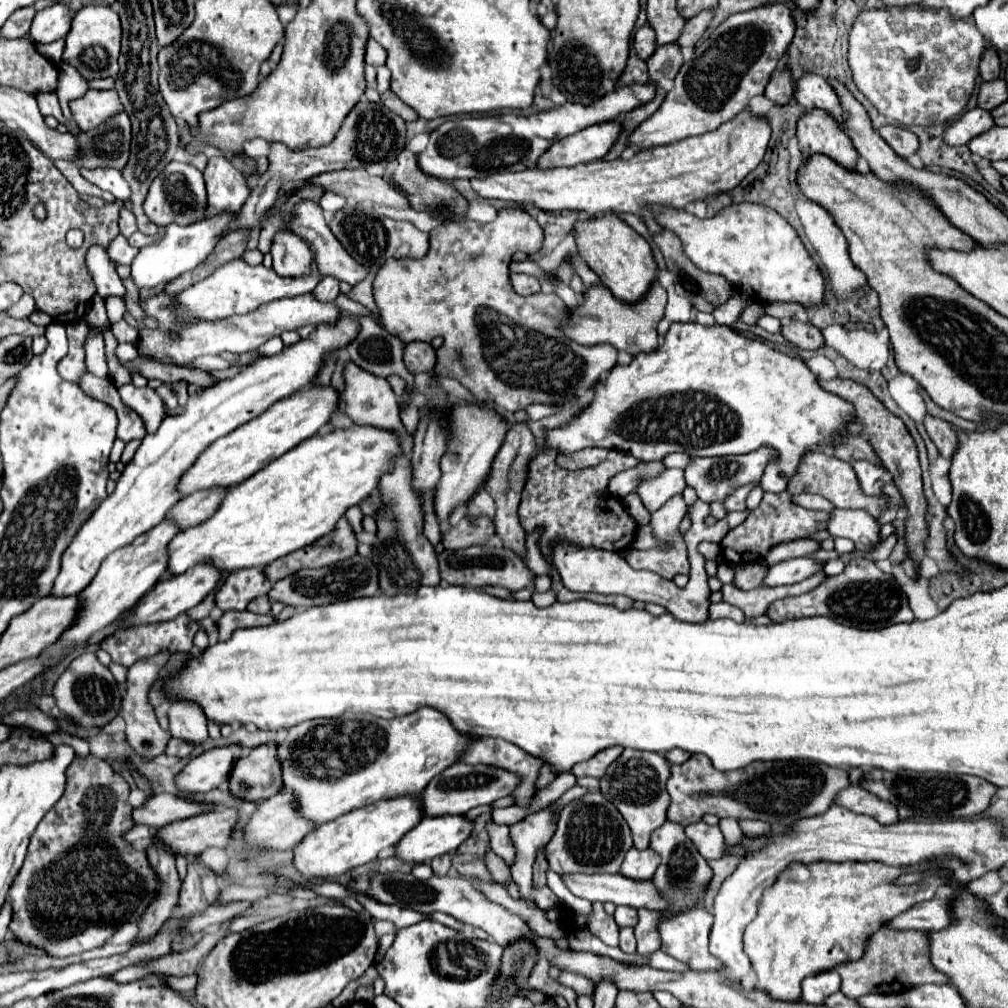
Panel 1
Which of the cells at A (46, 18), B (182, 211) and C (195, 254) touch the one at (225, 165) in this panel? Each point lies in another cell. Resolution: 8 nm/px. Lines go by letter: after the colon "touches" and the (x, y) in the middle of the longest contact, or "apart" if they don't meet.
A: apart
B: touches (205, 193)
C: touches (220, 214)

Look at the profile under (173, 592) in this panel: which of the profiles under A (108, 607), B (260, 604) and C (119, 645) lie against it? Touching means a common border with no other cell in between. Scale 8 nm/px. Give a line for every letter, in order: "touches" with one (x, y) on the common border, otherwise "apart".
A: touches (145, 594)
B: apart
C: touches (155, 622)

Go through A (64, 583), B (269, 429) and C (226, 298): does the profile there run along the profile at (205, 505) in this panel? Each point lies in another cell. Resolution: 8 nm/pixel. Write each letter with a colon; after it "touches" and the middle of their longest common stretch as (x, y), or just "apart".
A: touches (172, 507)
B: touches (205, 489)
C: apart

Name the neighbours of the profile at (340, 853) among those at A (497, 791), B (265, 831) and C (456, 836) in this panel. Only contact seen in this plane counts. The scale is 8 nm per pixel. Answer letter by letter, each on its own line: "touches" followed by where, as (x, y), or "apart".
A: touches (422, 805)
B: touches (306, 835)
C: touches (410, 830)

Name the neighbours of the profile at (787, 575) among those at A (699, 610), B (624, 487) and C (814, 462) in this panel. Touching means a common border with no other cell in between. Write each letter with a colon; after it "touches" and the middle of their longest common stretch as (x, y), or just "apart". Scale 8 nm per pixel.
A: apart
B: apart
C: apart

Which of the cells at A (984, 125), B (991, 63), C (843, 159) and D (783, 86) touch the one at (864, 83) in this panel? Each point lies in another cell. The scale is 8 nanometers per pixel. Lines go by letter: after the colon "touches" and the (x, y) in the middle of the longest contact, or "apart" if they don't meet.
A: touches (955, 118)
B: touches (980, 59)
C: apart
D: apart

